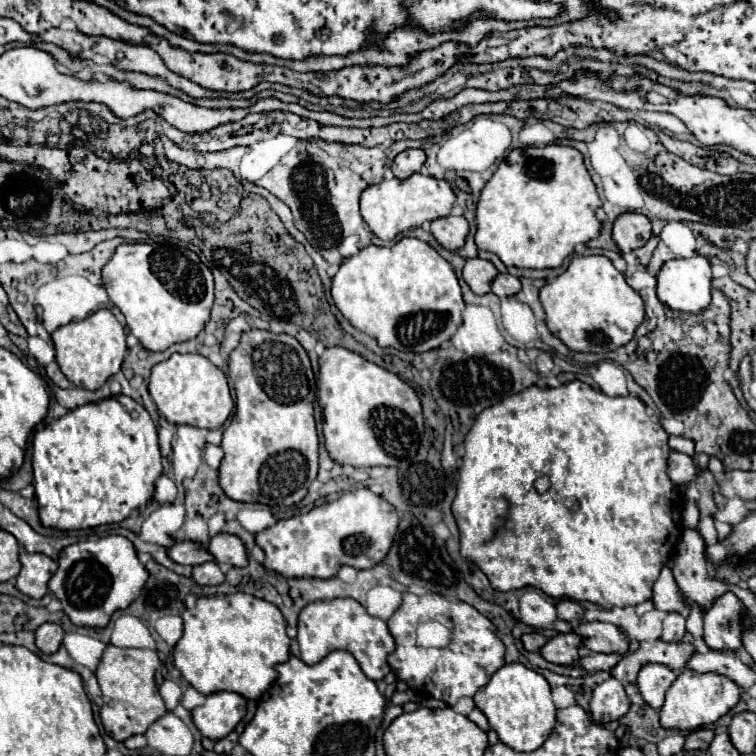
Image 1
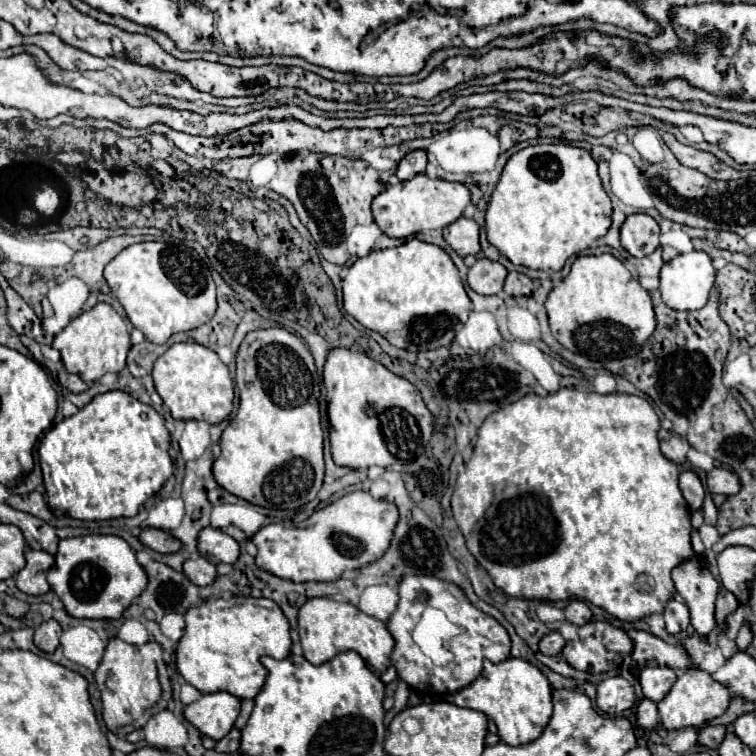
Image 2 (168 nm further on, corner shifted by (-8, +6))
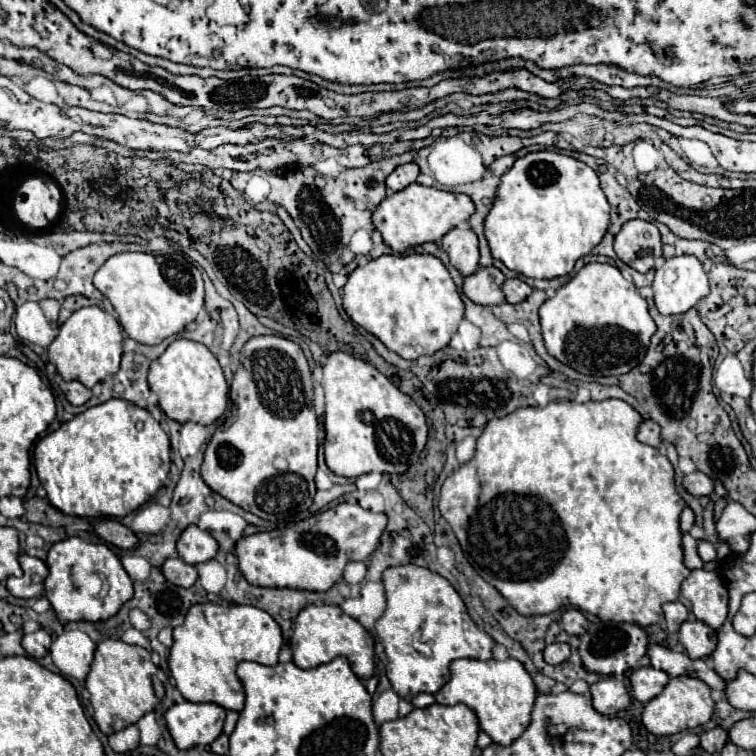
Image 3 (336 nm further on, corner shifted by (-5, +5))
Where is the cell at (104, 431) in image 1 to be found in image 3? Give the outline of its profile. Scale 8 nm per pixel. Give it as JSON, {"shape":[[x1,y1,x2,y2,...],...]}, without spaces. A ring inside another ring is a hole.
{"shape":[[113,398,99,406,87,408,73,420,63,422,55,432,41,438,35,446,35,470,41,486,47,490,49,502,63,514,81,518,123,518,145,504,165,482,171,464,169,436,157,420,127,400]]}

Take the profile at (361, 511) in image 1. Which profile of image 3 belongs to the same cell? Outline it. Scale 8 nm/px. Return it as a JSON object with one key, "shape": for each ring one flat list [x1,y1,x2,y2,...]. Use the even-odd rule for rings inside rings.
{"shape":[[341,502,325,512,313,514,293,528,245,536,235,544,235,554,241,572,255,586,325,592,341,580,347,562,367,560,377,550,385,526,385,512,371,512,359,504]]}

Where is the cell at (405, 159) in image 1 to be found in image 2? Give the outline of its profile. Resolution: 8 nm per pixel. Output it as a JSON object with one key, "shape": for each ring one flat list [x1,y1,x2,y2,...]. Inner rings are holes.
{"shape":[[422,149,418,151,410,151,400,163,398,163,398,169,396,169,396,177,400,181,408,181,420,173,424,173,426,169,426,153]]}

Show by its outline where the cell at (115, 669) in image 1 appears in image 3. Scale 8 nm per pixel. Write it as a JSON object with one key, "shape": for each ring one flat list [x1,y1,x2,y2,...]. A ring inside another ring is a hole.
{"shape":[[105,638,97,646,97,654,87,674,85,686,91,692,93,720,103,734,115,734,131,724,135,724,143,714,155,708,157,696,153,690,153,680,147,672,151,666,151,652,141,646,129,646,119,638]]}

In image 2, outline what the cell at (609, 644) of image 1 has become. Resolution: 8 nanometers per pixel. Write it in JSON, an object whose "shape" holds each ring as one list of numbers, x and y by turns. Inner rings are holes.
{"shape":[[632,629,632,631,628,631,628,635,634,641,632,659,636,663,656,661,658,665,666,665,670,669,690,669,690,667,696,667,682,645,670,645,670,643,662,641,660,637,648,633,648,631]]}

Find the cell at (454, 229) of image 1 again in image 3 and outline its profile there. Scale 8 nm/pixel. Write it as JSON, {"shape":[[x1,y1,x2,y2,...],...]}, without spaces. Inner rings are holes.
{"shape":[[457,226,441,238,441,248,449,254,451,264,469,276,479,268,479,240,467,226]]}

